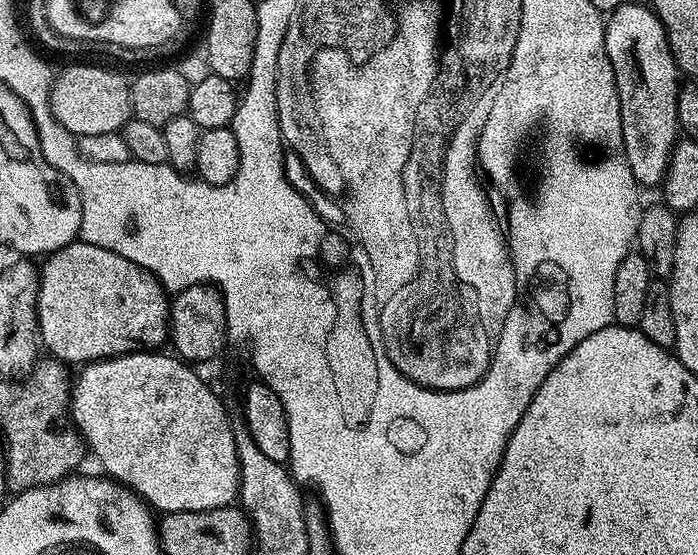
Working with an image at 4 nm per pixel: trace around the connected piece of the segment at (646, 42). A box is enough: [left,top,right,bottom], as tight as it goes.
[604,2,682,190]

